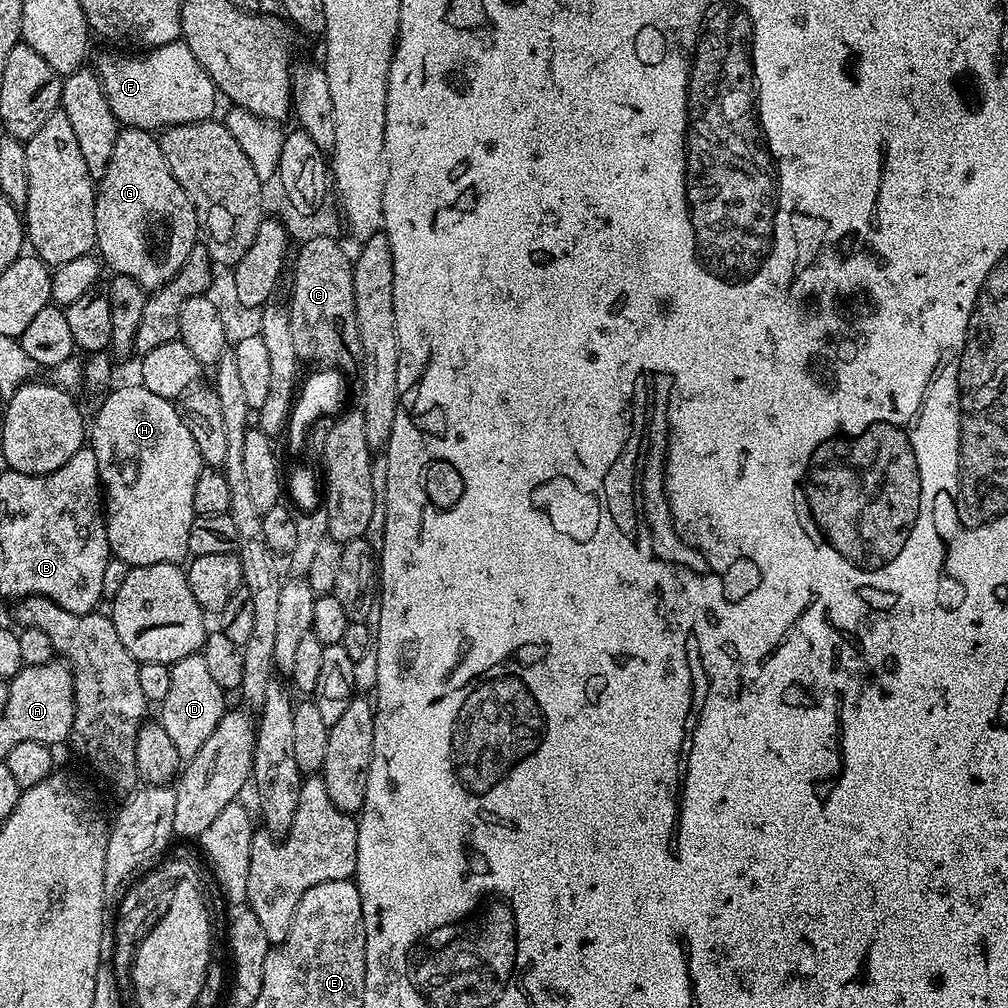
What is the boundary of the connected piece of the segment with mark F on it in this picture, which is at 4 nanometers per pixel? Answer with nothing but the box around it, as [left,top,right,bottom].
[94,42,216,130]

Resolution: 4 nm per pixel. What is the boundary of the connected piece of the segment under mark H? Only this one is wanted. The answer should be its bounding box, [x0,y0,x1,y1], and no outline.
[90,386,198,568]

